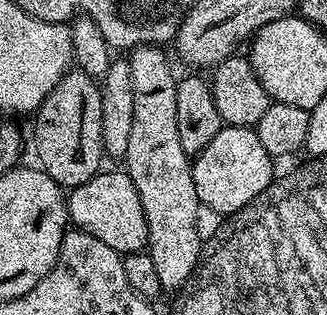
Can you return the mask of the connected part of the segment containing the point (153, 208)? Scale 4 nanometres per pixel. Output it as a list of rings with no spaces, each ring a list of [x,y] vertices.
[[[135,46],[129,51],[132,68],[132,136],[124,159],[126,174],[140,192],[144,220],[148,220],[146,250],[152,256],[163,291],[181,291],[194,277],[203,257],[204,239],[196,232],[199,208],[196,184],[192,184],[192,158],[180,145],[176,129],[178,78],[170,71],[167,51],[160,46]]]

